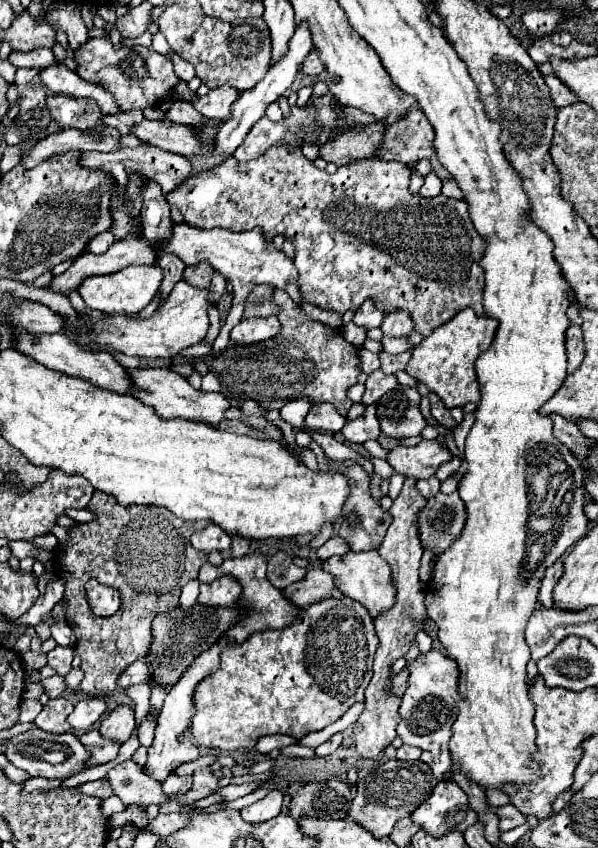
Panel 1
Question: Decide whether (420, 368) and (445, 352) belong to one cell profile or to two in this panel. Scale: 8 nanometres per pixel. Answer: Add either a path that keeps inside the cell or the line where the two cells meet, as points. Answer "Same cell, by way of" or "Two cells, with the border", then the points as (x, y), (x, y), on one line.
Same cell, by way of (431, 358)

